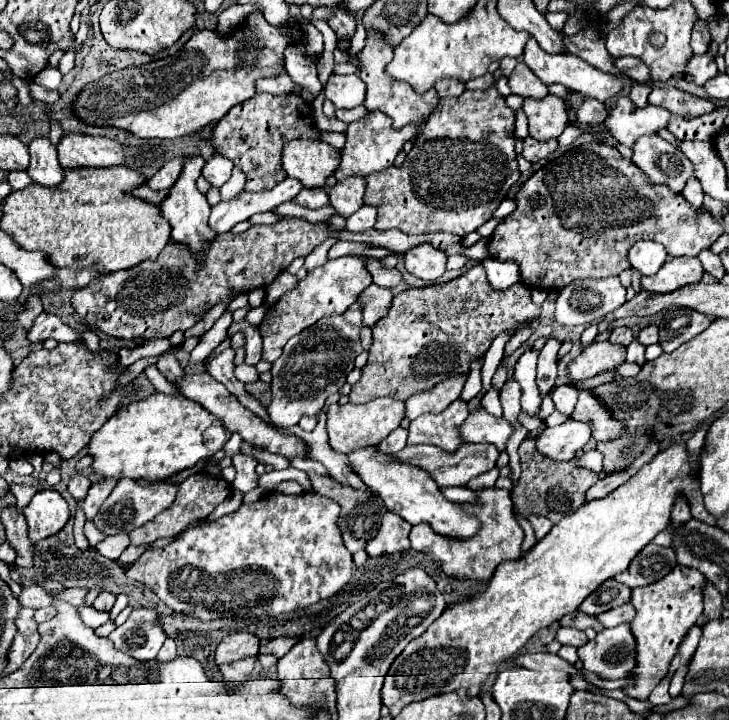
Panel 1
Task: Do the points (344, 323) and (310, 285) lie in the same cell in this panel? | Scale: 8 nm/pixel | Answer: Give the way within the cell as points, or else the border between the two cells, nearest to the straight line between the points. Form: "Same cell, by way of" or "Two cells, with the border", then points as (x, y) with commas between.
Two cells, with the border (273, 363), (283, 355), (285, 344), (293, 336), (310, 328), (325, 316), (343, 314), (351, 304), (358, 301)

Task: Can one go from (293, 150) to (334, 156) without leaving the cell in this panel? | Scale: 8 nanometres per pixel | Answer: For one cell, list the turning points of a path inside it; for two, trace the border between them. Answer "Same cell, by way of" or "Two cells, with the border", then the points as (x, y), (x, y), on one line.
Same cell, by way of (323, 157)

